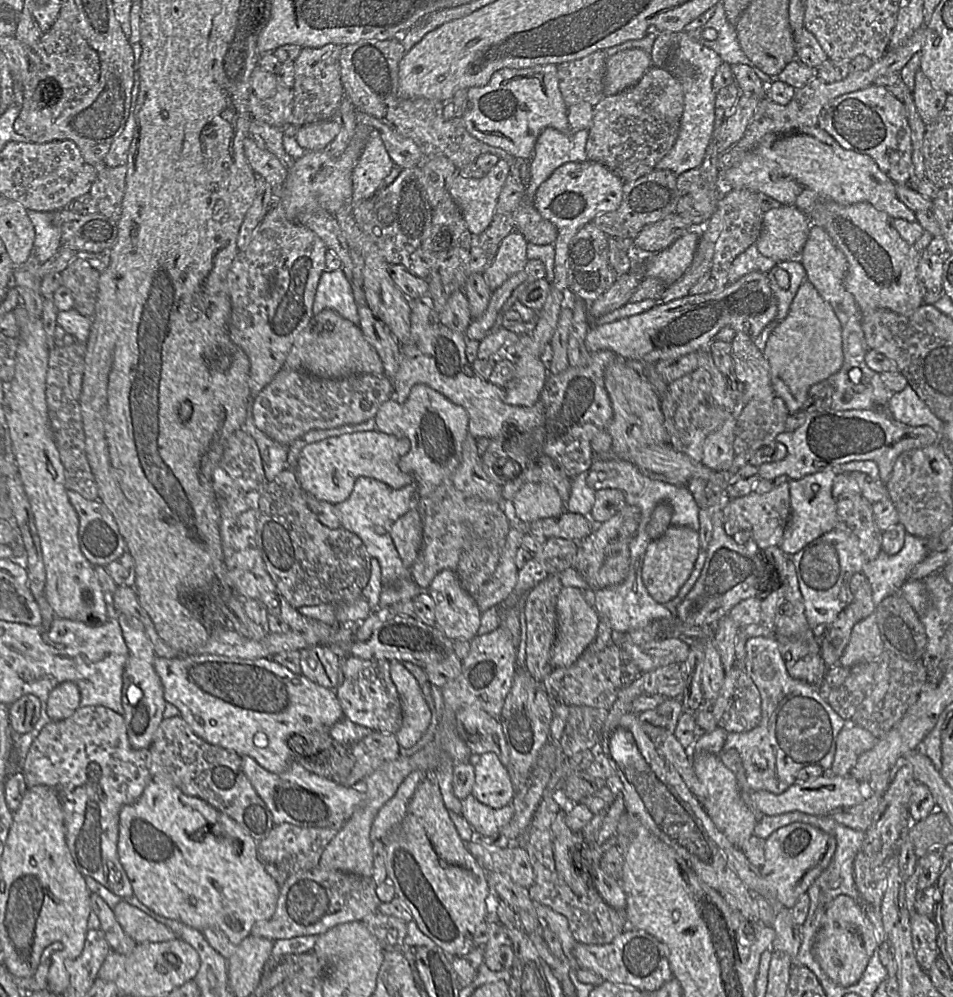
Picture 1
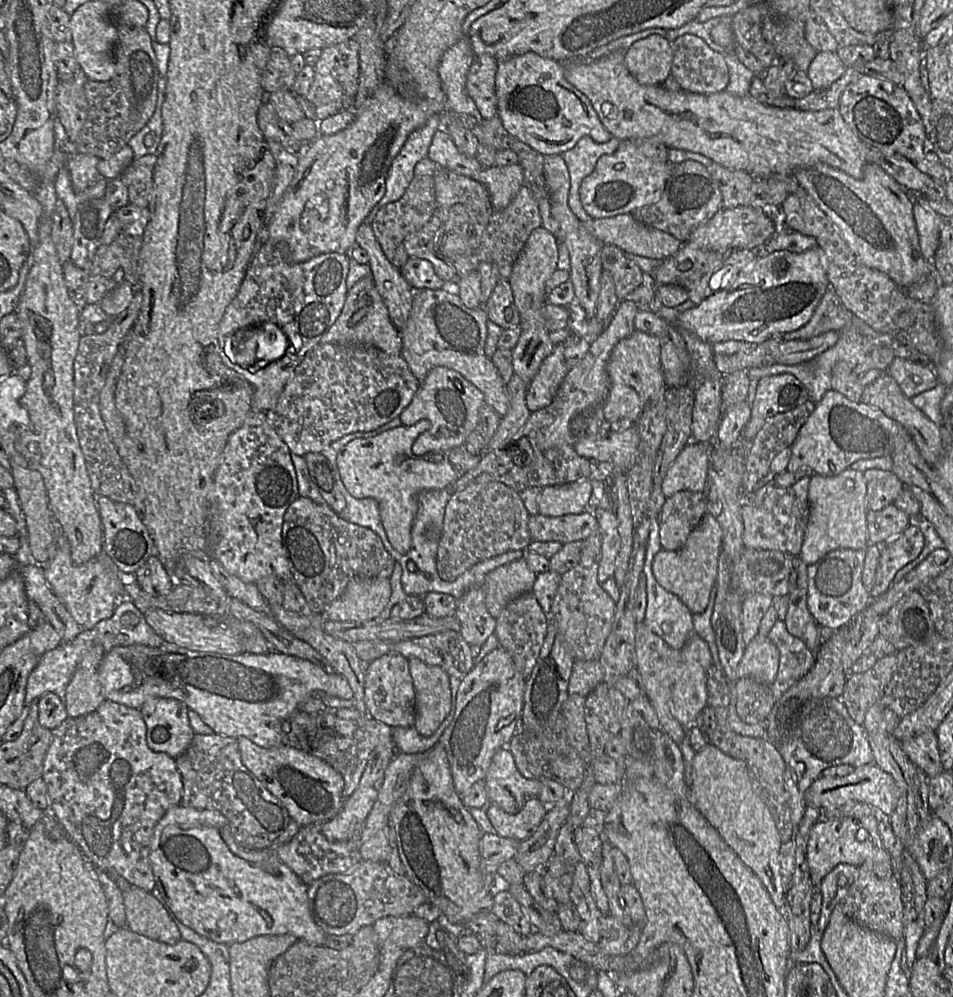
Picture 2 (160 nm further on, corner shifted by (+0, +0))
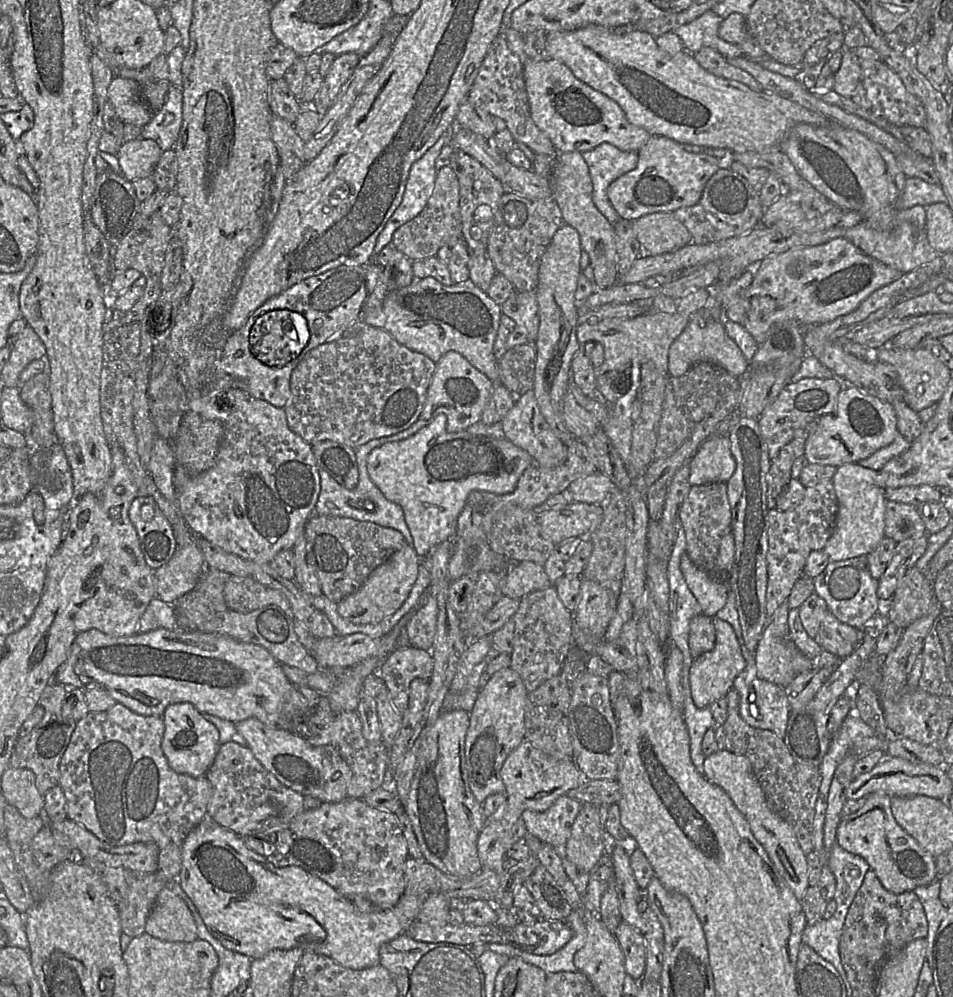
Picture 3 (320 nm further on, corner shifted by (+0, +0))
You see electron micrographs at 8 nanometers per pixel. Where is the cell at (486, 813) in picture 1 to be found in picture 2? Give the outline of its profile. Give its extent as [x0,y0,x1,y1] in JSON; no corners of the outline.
[484,798,548,841]

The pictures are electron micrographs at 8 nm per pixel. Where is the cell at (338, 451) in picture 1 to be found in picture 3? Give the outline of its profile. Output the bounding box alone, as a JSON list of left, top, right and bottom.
[367,414,535,557]

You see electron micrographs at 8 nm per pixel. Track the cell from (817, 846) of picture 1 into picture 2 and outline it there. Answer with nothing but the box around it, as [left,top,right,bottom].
[805,810,904,889]

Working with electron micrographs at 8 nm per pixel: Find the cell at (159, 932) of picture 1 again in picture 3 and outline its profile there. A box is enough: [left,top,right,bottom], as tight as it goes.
[145,888,197,942]

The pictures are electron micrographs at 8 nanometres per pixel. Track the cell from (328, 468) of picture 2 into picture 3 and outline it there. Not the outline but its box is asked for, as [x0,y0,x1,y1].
[311,440,359,489]

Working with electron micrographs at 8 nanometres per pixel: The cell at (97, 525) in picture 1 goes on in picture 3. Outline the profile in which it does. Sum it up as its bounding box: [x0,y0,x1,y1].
[129,497,177,569]

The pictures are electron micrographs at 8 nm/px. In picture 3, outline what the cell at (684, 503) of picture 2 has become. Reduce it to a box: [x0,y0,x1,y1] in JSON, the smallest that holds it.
[677,483,732,582]

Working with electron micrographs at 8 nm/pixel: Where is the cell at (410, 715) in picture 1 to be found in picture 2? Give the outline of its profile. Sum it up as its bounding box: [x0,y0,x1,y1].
[409,659,454,736]

